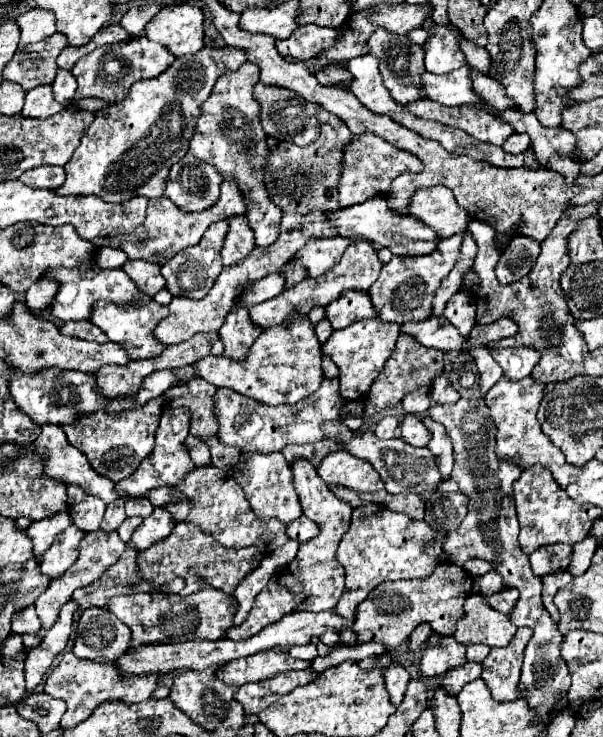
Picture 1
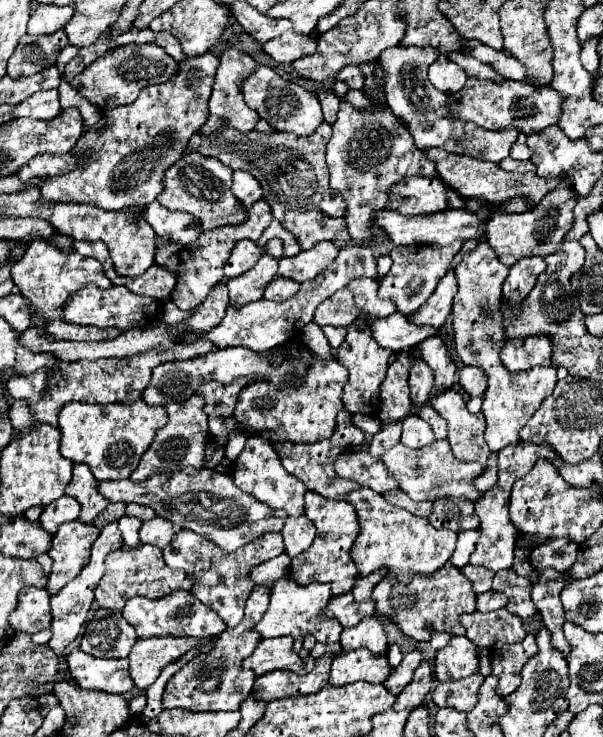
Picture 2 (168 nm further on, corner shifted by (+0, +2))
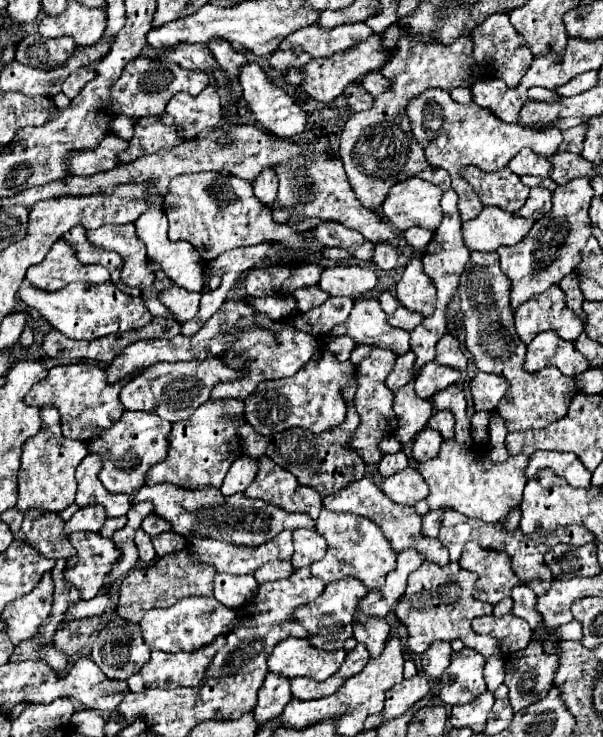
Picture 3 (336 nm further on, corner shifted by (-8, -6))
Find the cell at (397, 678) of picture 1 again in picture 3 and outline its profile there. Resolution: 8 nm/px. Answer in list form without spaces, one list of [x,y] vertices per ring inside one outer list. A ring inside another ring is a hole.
[[[356,616],[354,622],[354,638],[368,648],[368,654],[380,656],[384,650],[384,644],[390,636],[390,626],[382,618],[372,618],[372,616]]]

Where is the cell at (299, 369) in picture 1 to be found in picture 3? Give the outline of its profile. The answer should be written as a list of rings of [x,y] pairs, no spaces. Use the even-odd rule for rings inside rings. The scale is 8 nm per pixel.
[[[208,356],[208,360],[192,360],[192,362],[160,362],[154,364],[152,368],[146,368],[140,376],[132,378],[120,392],[120,400],[126,410],[144,410],[152,412],[168,422],[180,422],[192,416],[192,412],[202,406],[208,398],[212,388],[218,382],[232,382],[242,376],[244,370],[234,370],[230,368],[222,358]]]

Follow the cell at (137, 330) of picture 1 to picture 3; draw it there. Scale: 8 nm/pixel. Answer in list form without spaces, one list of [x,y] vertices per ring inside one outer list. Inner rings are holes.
[[[24,280],[24,284],[20,286],[20,300],[26,306],[36,308],[56,330],[74,340],[94,340],[106,334],[138,330],[152,320],[152,314],[144,306],[142,298],[120,292],[112,282],[106,284],[78,282],[78,284],[68,284],[68,288],[62,288],[60,292],[40,292],[38,288],[32,288]]]

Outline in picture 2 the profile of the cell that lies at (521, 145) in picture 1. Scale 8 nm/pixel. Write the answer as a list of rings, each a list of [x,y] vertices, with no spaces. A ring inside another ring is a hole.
[[[520,134],[518,140],[516,140],[516,144],[512,146],[510,158],[514,158],[514,160],[530,160],[530,158],[532,158],[532,150],[528,148],[524,134]]]

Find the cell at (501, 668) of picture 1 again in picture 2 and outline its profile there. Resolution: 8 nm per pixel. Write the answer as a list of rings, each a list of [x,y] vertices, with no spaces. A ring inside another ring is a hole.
[[[528,634],[522,642],[518,644],[508,644],[500,650],[496,650],[492,654],[492,674],[498,676],[498,696],[506,698],[508,694],[512,694],[518,688],[518,682],[522,680],[520,672],[524,668],[524,664],[536,656],[538,646],[536,646],[536,638],[532,634]]]

